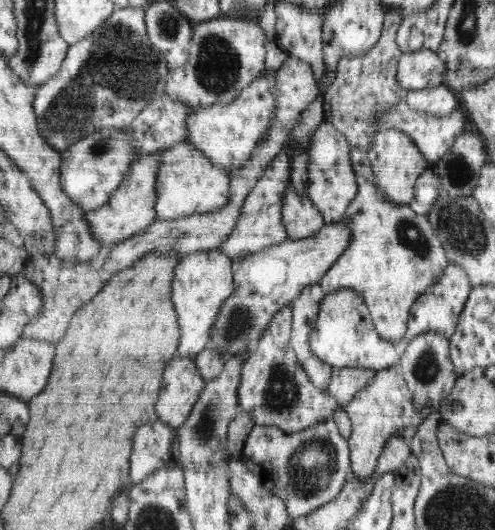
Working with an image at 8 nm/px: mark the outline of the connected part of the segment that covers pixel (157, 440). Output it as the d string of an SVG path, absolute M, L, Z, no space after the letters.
M157 419L137 430L133 438L133 454L129 475L133 484L159 469L174 469L178 458L173 457L172 444L177 440L177 429Z

